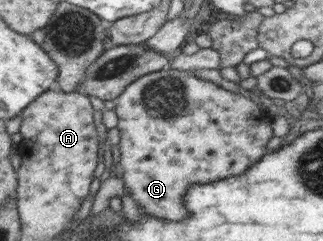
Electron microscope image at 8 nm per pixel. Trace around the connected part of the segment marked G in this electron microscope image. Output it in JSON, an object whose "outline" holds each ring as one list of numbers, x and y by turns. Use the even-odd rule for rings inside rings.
{"outline":[[165,67,161,71,141,76,133,83,130,83,121,92,121,95,117,96,113,101,116,103,114,111,119,119,118,129,121,131,121,141,116,152,121,155,119,164,121,169,123,169,124,187,127,187,133,194,133,199,142,211,157,217,157,219,167,219,167,221,181,221,181,219,185,219,189,215,189,211,185,209,185,204,183,204,183,195,185,195,185,191,188,191,191,185,195,185,195,183,213,183,213,181,219,181,219,179,225,180,227,177,245,173,249,167,255,165,265,155,267,152,265,146,272,137,271,122,273,117,269,116,267,111,261,109,261,106,255,100,251,100,249,96,243,96,239,92,222,88,218,80,212,81,198,78,188,70,174,70]]}

